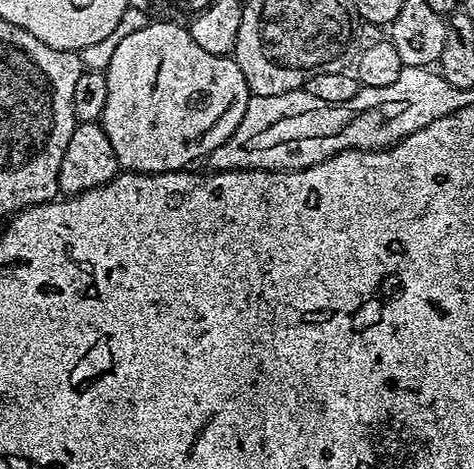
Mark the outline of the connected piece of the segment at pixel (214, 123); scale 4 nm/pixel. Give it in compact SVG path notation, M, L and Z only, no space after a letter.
M151 20L140 31L135 31L133 35L128 35L116 47L112 59L105 69L106 78L108 79L108 103L104 103L104 111L100 118L102 130L108 135L108 143L112 143L112 151L116 151L116 159L123 170L132 173L175 173L177 169L186 169L193 161L209 158L210 152L220 143L224 143L240 127L240 119L244 119L244 111L248 107L251 99L250 88L244 79L244 71L235 63L233 56L211 55L209 51L204 51L192 39L189 28L185 24L177 25L174 21L154 21Z

